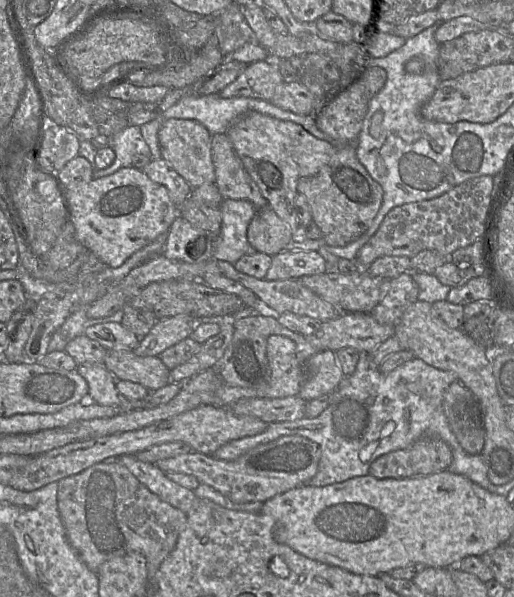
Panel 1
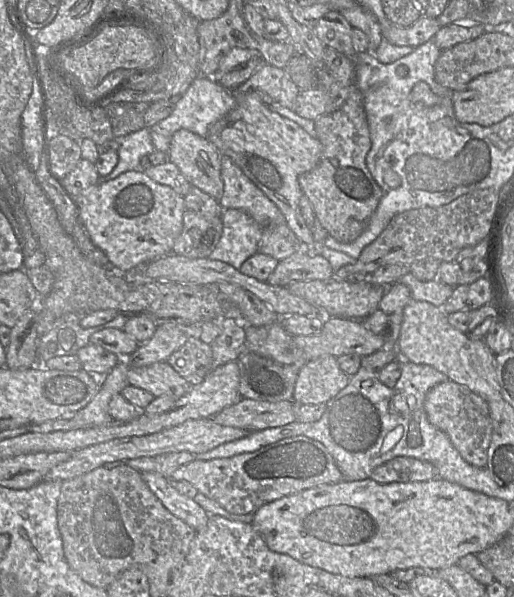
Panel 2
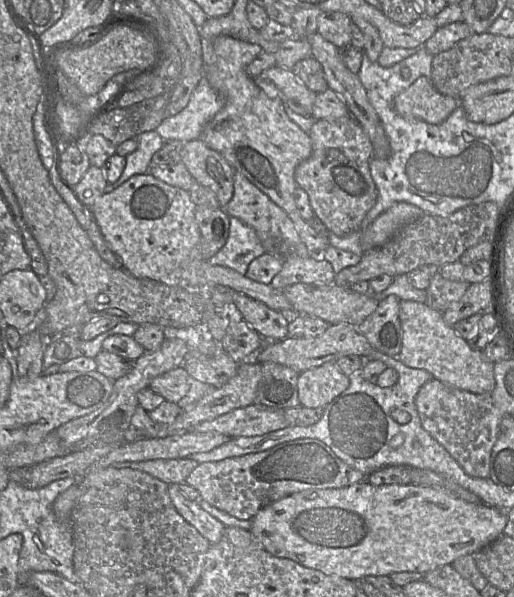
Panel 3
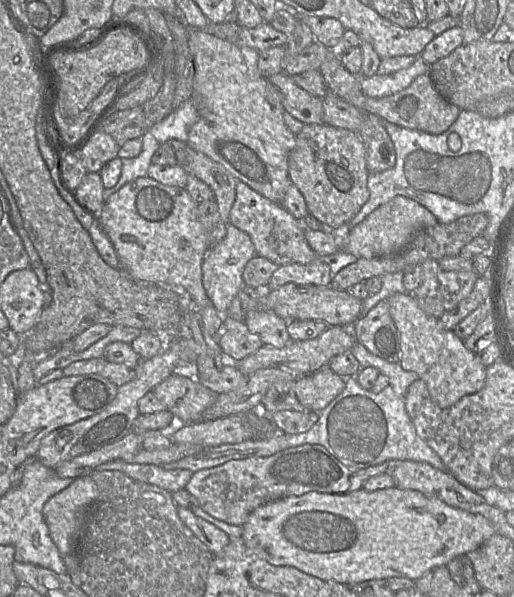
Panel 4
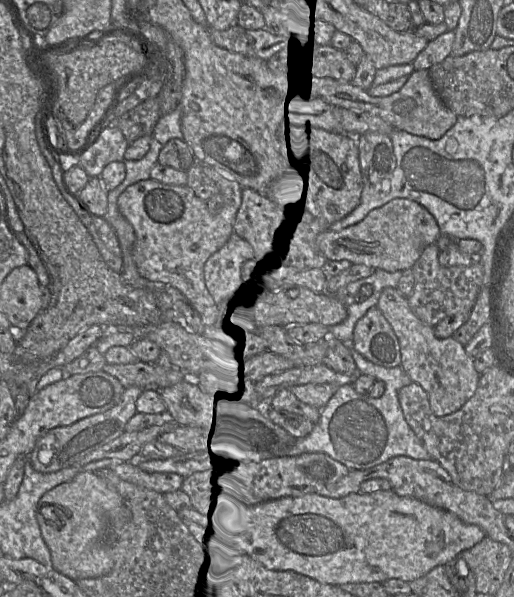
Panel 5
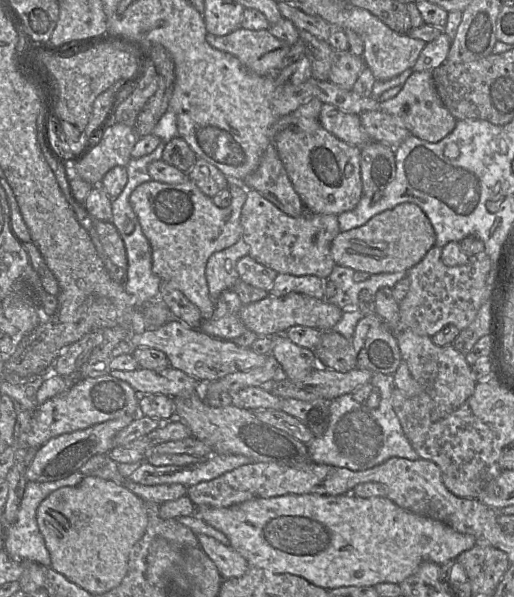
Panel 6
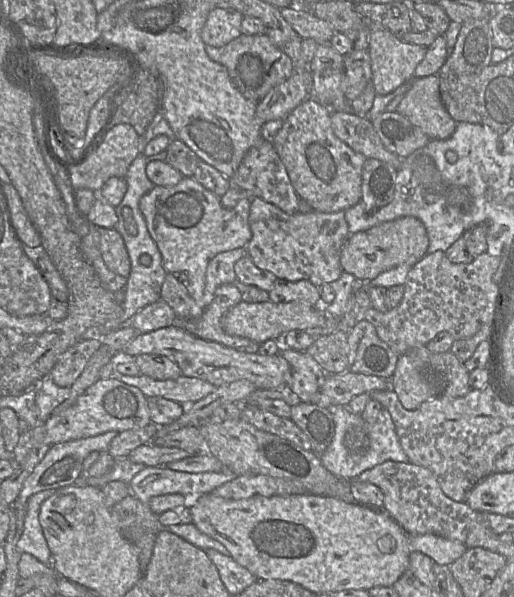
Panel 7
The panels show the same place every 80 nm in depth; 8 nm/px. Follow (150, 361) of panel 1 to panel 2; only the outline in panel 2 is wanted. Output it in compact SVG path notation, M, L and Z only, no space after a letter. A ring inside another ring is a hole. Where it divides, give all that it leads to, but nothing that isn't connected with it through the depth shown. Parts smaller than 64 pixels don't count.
M168 362L130 367L127 379L130 385L148 391L154 397L171 396L175 400L181 398L194 385L194 381L184 379Z

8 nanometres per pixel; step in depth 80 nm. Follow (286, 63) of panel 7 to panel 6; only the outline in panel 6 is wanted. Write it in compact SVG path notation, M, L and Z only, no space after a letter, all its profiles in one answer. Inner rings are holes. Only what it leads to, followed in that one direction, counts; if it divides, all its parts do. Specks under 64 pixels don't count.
M240 27L225 36L207 33L206 40L213 48L232 54L247 70L260 76L278 72L290 48L268 30Z

